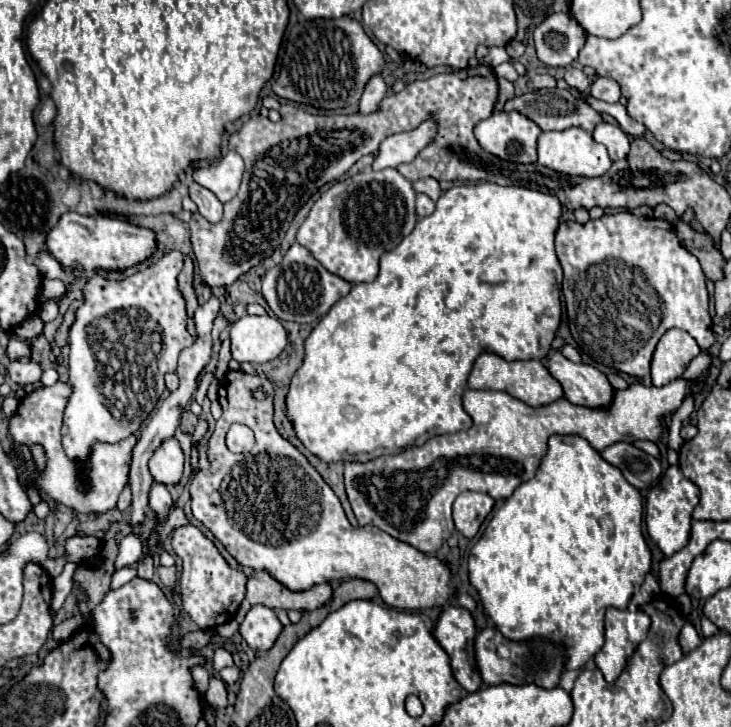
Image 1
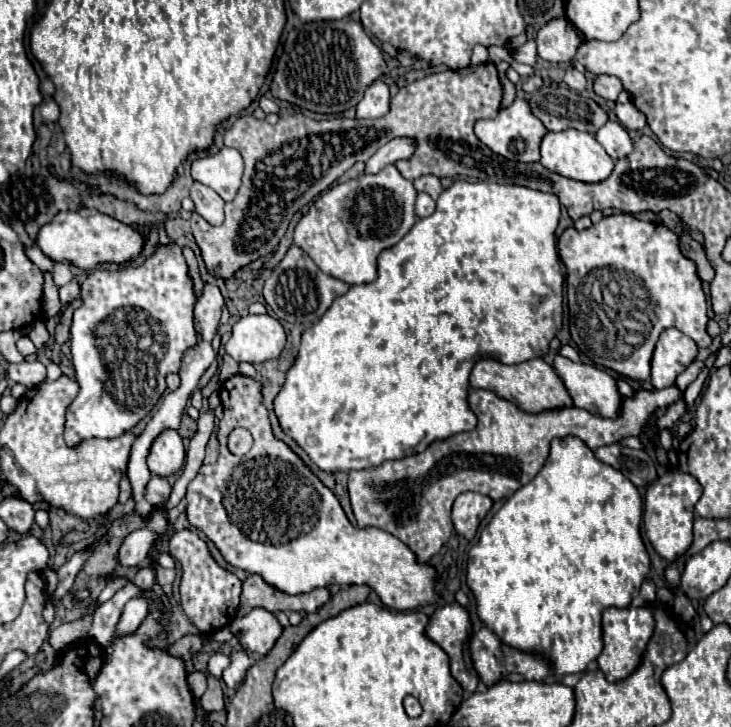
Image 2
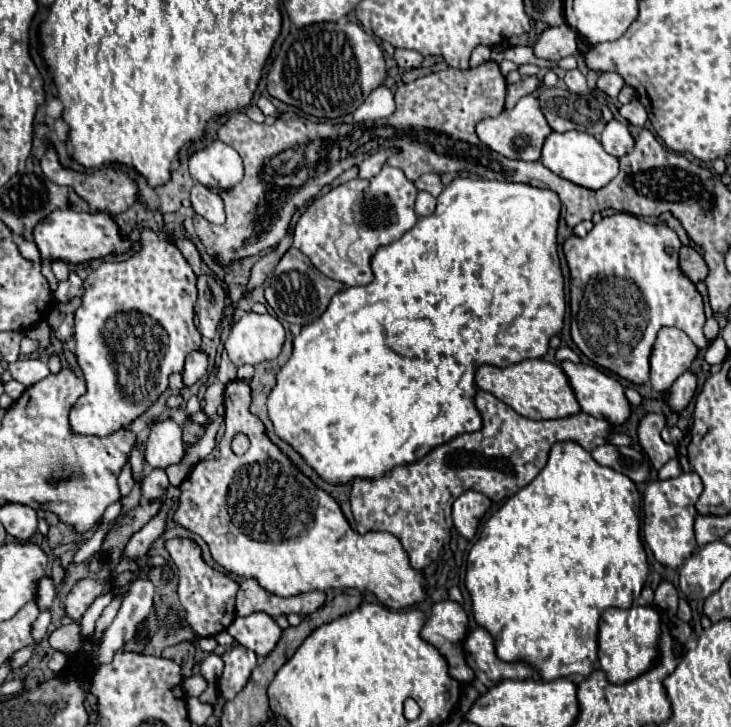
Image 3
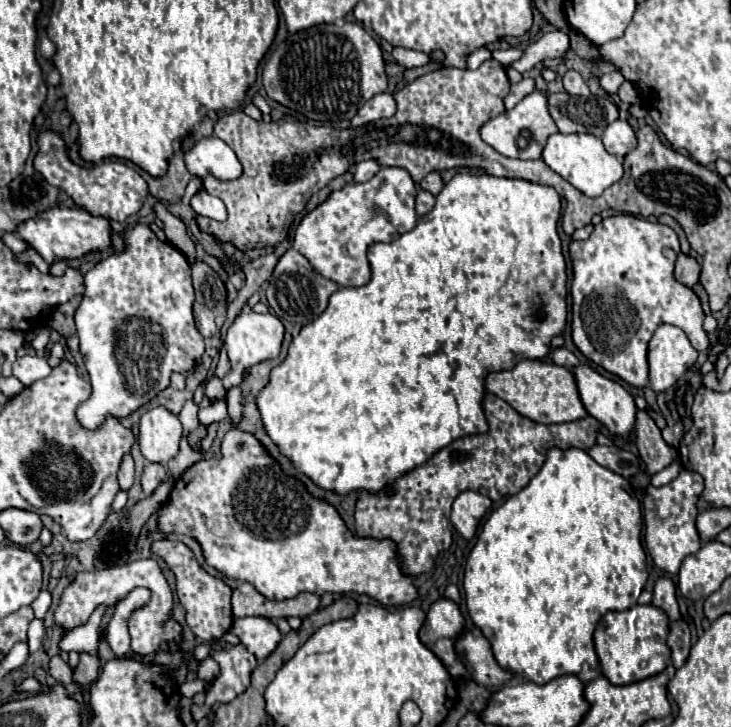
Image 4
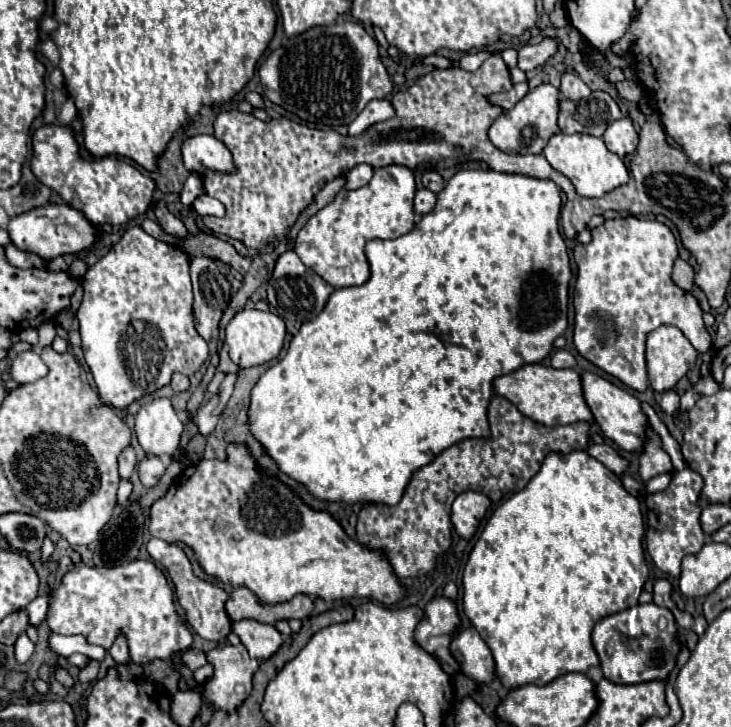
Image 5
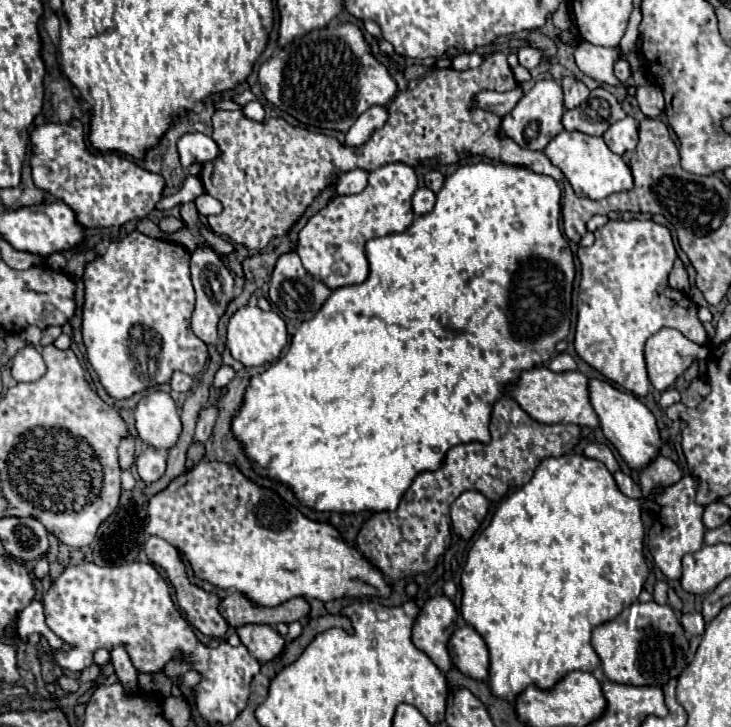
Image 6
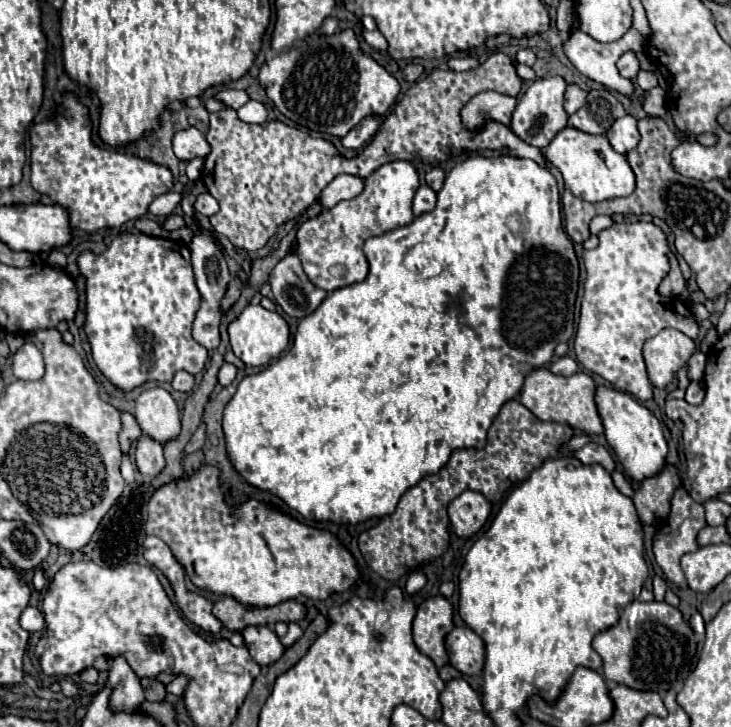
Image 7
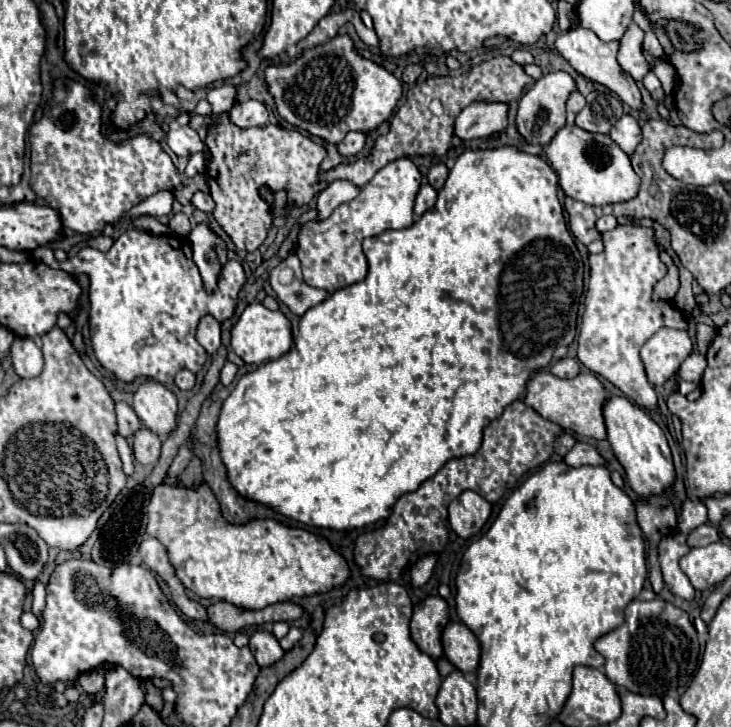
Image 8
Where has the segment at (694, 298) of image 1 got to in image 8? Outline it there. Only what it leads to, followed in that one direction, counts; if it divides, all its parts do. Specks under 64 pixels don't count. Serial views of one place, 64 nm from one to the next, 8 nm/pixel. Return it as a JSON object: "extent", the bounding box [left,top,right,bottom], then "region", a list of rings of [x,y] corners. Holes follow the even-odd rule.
{"extent":[578,226,688,412],"region":[[[618,226],[612,232],[604,232],[604,252],[590,254],[590,288],[578,338],[580,362],[594,374],[608,378],[634,404],[648,412],[658,410],[658,396],[646,380],[640,348],[662,326],[688,330],[688,320],[674,302],[652,300],[654,284],[666,274],[666,266],[658,254],[652,228]]]}

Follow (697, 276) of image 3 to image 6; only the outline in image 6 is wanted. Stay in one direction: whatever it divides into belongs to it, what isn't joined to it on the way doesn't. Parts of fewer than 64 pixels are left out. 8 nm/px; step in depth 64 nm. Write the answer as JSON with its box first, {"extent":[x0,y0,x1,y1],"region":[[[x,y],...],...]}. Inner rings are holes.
{"extent":[668,258,690,292],"region":[[[676,258],[674,262],[674,268],[670,272],[670,278],[668,278],[668,286],[678,290],[678,292],[688,292],[690,290],[690,284],[688,284],[688,274],[686,274],[686,268],[682,266],[680,258]]]}

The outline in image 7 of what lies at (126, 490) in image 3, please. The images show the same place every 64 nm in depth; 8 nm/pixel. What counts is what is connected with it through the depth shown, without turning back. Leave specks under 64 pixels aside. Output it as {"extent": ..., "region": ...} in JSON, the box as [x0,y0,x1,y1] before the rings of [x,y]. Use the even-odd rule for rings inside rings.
{"extent":[120,410,142,452],"region":[[[122,410],[122,412],[120,412],[120,420],[122,420],[120,448],[122,448],[122,452],[130,452],[130,444],[132,444],[132,440],[138,440],[138,438],[142,436],[142,432],[140,432],[140,426],[136,424],[134,414]]]}

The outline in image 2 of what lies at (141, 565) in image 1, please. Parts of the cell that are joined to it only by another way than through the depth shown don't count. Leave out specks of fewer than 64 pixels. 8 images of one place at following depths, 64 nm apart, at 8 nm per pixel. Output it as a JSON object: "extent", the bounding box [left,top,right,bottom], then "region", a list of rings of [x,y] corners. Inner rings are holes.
{"extent":[134,568,154,592],"region":[[[140,568],[136,578],[134,578],[134,584],[140,588],[140,590],[148,590],[152,592],[154,590],[154,572],[150,568]]]}

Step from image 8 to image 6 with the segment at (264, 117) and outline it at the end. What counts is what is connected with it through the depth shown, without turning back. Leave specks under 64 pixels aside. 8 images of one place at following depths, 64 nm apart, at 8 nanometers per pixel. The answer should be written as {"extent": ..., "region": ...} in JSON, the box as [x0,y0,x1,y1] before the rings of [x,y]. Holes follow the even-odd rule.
{"extent":[242,100,264,122],"region":[[[258,100],[254,102],[248,102],[244,108],[242,108],[244,116],[248,116],[248,120],[256,120],[256,122],[262,122],[264,120],[264,108]]]}

